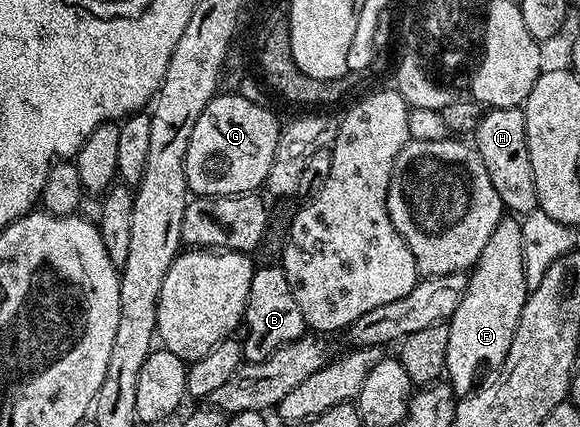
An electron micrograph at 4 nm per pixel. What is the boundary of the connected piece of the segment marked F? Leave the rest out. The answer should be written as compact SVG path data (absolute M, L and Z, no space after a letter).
M505 216L497 228L493 228L489 244L485 244L470 271L461 304L457 304L457 312L453 312L446 323L449 352L445 352L445 378L456 395L466 396L476 389L482 366L498 368L503 365L505 356L509 356L528 293L523 266L522 221L515 216Z

